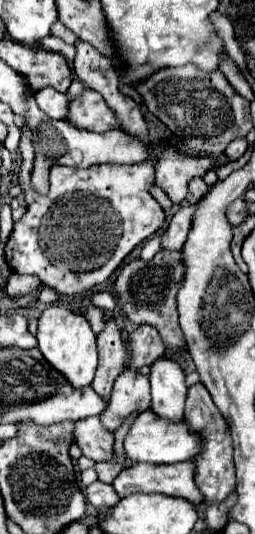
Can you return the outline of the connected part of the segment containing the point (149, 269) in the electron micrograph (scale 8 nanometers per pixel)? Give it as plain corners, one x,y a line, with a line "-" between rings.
158,251
152,261
132,259
126,267
120,269
118,279
114,283
114,291
118,293
118,305
122,307
126,319
136,325
154,325
162,335
166,347
170,349
184,347
184,335
180,331
176,311
176,293
184,279
184,267
180,257
180,251

